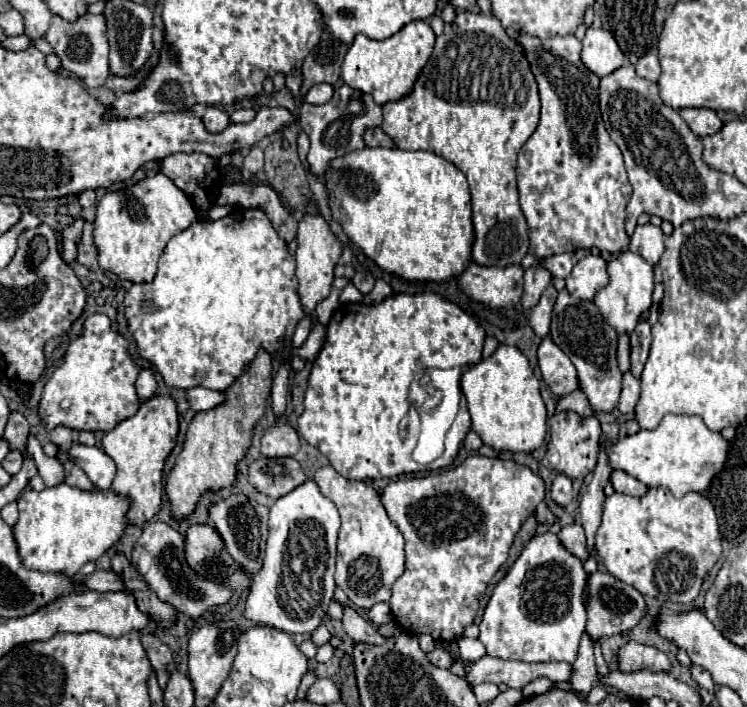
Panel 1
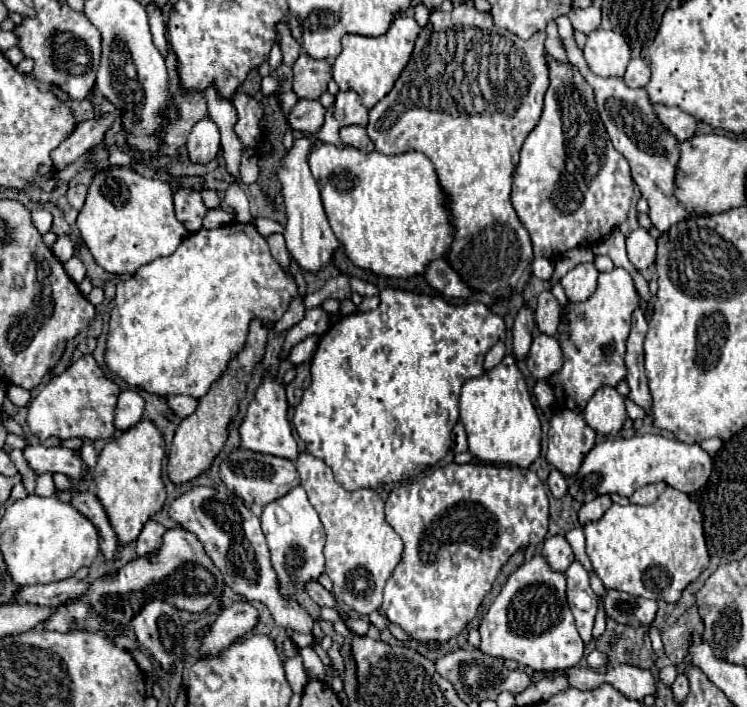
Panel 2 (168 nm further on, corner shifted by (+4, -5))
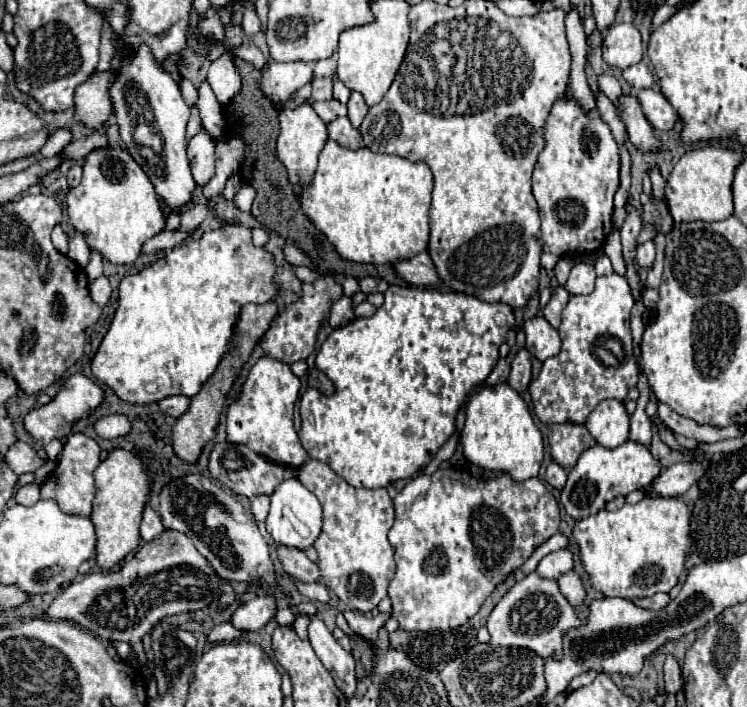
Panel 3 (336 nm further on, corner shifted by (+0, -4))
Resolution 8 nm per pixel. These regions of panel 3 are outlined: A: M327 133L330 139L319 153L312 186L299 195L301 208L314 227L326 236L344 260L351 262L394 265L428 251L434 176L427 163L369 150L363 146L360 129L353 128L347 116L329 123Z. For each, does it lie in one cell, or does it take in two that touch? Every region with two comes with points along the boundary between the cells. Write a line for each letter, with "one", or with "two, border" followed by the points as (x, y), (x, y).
A: two, border (330, 139), (334, 139), (350, 149), (362, 147)

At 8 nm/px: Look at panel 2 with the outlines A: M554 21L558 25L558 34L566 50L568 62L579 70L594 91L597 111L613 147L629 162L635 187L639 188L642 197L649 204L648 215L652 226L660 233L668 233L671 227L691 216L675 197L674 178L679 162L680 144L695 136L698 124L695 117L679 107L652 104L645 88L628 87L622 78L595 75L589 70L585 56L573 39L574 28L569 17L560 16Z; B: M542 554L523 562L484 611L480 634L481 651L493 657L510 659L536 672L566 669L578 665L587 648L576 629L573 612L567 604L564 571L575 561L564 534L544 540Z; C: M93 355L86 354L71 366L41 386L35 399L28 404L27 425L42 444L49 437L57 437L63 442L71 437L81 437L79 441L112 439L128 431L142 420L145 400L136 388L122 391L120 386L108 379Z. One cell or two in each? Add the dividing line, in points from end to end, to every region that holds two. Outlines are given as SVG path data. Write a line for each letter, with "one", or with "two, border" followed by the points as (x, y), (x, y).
A: two, border (653, 104), (654, 114), (676, 138), (679, 144)
B: two, border (542, 554), (544, 560), (554, 570), (563, 573)
C: two, border (122, 391), (117, 397), (113, 416), (114, 431), (117, 434)

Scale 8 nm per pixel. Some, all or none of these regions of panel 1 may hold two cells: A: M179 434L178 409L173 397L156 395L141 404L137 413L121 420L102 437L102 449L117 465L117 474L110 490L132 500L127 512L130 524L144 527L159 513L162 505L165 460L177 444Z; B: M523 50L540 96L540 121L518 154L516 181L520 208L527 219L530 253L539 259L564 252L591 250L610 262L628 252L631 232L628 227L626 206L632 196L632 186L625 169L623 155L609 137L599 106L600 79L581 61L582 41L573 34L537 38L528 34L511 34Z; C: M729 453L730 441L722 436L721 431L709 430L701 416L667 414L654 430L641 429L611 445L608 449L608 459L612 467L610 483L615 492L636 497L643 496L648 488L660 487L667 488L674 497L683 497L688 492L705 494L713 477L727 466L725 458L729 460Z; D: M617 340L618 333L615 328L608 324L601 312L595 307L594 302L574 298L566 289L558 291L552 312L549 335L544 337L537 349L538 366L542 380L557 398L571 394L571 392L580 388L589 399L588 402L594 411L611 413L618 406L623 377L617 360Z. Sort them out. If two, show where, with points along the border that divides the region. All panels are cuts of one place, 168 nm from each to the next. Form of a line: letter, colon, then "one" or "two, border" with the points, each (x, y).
A: one
B: one
C: two, border (612, 469), (623, 469), (648, 487)
D: two, border (549, 335), (550, 339), (566, 355), (576, 369), (580, 387)

